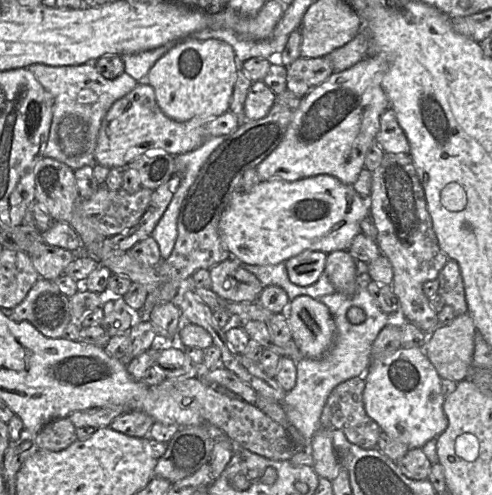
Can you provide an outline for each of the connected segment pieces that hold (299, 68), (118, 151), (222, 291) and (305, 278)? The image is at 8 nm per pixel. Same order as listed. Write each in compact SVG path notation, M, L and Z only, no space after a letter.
M301 57L287 66L287 77L298 78L304 81L310 88L322 84L333 73L334 69L326 57Z
M145 81L117 100L104 116L94 152L95 163L108 168L124 169L142 154L165 151L172 156L197 149L216 136L229 136L239 127L237 116L230 110L214 119L193 118L177 122L160 109L153 87Z
M229 258L209 269L211 289L228 301L256 302L263 286L259 279L241 267L238 261L236 258Z
M307 250L285 262L289 280L298 286L310 286L318 281L325 270L326 253Z

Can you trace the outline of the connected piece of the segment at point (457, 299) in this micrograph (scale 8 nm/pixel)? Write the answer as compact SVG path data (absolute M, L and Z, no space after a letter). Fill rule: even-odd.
M448 259L437 280L439 282L437 293L444 298L446 305L455 310L456 316L468 313L463 279L458 263Z

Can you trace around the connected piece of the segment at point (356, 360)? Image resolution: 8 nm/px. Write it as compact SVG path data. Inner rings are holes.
M358 279L358 289L357 289L357 291L356 291L356 293L354 295L346 296L344 294L335 292L333 294L322 296L322 297L318 298L318 300L327 306L327 308L329 309L329 311L330 311L330 313L331 313L331 315L333 317L333 320L335 322L336 334L335 334L335 339L334 339L333 345L331 346L331 348L328 350L328 352L326 354L324 354L322 357L320 357L318 359L301 358L301 359L296 360L297 361L297 366L296 366L297 367L297 377L296 377L295 387L291 391L287 392L283 402L281 403L282 408L283 408L283 410L286 413L286 416L288 418L289 423L292 426L294 426L298 430L298 432L301 434L301 436L302 436L303 447L309 447L310 446L311 439L313 438L313 436L317 432L317 430L321 427L321 414L322 414L323 408L324 408L324 406L326 404L326 401L327 401L330 393L332 392L332 390L336 386L338 386L339 384L341 384L342 382L344 382L344 381L346 381L348 379L351 379L353 377L357 377L357 376L361 376L361 375L365 374L365 372L367 371L367 369L368 369L368 367L369 367L369 365L371 363L372 345L373 345L375 339L377 338L379 332L387 325L387 323L389 321L389 317L390 317L389 314L384 313L380 309L380 307L378 306L376 301L373 299L373 297L368 292L367 286L365 286L363 283L360 283L360 285L359 285L359 279ZM351 307L359 307L359 308L361 308L364 311L365 320L362 323L353 324L353 323L351 323L348 320L347 312L348 312L348 310Z

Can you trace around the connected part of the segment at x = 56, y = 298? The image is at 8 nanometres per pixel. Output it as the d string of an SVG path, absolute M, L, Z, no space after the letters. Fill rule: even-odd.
M39 278L24 300L13 309L11 320L28 321L44 336L62 338L64 330L72 322L69 298L59 290L53 281Z

